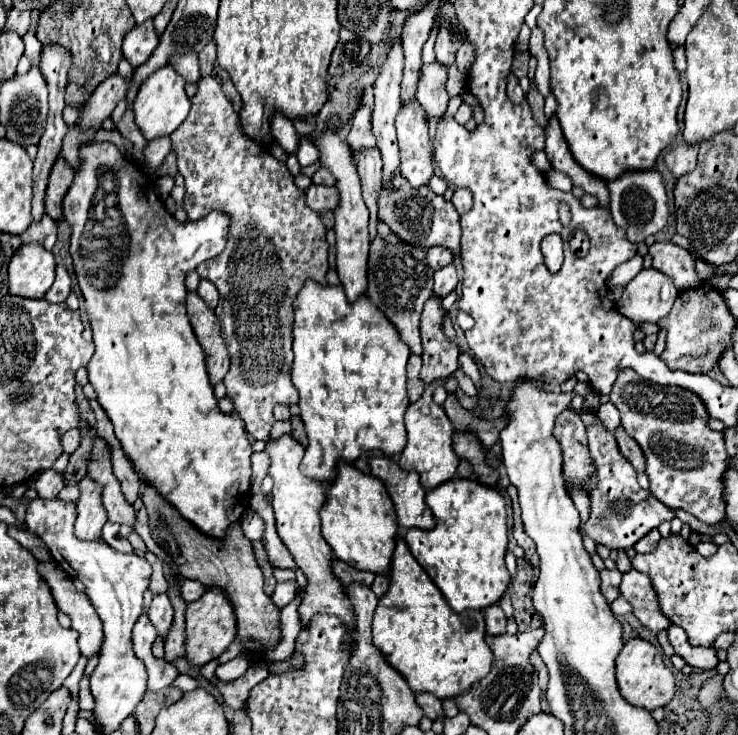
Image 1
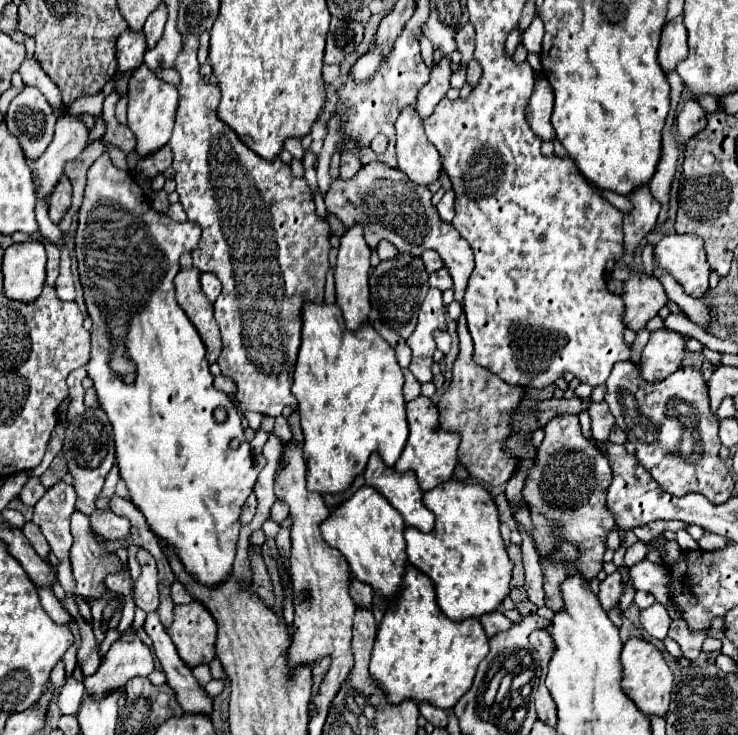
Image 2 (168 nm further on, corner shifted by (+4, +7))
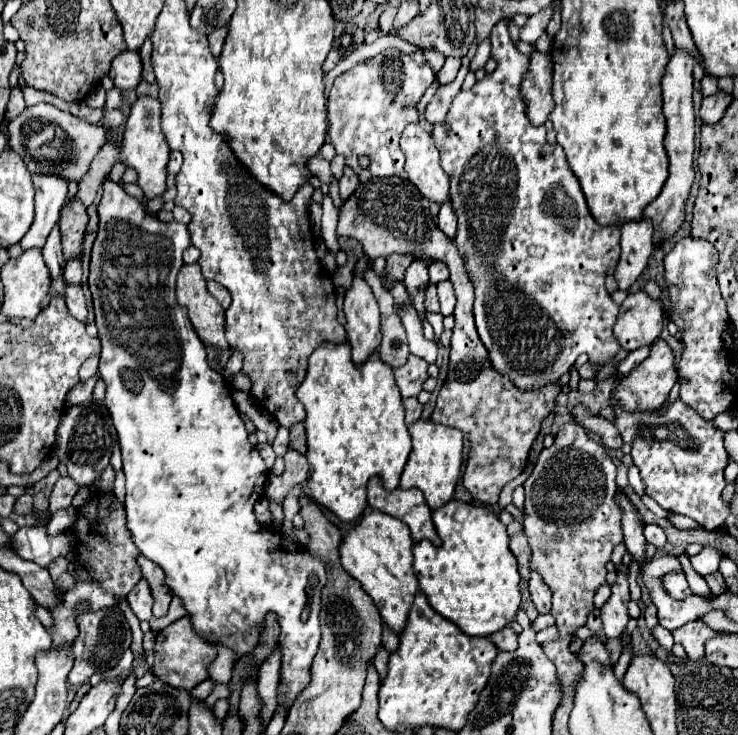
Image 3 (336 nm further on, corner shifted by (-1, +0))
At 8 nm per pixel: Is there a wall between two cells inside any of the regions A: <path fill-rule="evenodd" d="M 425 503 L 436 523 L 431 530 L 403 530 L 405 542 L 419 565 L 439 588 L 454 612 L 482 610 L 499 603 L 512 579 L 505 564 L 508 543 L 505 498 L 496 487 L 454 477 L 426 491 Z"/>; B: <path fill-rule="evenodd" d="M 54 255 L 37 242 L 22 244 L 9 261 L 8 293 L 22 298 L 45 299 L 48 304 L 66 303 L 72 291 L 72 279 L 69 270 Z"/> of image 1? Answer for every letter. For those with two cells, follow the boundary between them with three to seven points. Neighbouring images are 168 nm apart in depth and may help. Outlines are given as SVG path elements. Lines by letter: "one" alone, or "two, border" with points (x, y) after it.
A: one
B: two, border (57, 261), (54, 281), (44, 298)

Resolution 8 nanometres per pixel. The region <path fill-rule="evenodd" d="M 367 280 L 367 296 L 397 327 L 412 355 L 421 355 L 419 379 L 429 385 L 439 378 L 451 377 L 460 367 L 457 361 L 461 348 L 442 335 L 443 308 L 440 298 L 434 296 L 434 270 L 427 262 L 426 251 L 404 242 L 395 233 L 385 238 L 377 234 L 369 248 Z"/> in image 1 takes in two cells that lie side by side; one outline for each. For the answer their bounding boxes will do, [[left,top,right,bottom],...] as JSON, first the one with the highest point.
[[367,233,434,355],[419,296,461,385]]

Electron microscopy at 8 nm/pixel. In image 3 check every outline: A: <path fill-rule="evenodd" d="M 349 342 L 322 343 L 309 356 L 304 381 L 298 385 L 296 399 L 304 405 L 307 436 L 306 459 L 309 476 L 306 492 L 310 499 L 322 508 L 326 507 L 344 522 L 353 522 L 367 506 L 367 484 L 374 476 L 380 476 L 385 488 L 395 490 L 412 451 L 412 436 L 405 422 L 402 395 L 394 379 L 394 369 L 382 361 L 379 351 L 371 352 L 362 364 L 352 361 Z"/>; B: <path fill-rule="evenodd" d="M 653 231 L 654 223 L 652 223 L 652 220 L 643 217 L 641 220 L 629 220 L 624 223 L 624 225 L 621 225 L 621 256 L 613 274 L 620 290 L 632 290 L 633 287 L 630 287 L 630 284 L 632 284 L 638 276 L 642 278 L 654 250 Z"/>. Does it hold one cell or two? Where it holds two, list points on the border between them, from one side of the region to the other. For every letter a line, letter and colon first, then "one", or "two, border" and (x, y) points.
A: one
B: one

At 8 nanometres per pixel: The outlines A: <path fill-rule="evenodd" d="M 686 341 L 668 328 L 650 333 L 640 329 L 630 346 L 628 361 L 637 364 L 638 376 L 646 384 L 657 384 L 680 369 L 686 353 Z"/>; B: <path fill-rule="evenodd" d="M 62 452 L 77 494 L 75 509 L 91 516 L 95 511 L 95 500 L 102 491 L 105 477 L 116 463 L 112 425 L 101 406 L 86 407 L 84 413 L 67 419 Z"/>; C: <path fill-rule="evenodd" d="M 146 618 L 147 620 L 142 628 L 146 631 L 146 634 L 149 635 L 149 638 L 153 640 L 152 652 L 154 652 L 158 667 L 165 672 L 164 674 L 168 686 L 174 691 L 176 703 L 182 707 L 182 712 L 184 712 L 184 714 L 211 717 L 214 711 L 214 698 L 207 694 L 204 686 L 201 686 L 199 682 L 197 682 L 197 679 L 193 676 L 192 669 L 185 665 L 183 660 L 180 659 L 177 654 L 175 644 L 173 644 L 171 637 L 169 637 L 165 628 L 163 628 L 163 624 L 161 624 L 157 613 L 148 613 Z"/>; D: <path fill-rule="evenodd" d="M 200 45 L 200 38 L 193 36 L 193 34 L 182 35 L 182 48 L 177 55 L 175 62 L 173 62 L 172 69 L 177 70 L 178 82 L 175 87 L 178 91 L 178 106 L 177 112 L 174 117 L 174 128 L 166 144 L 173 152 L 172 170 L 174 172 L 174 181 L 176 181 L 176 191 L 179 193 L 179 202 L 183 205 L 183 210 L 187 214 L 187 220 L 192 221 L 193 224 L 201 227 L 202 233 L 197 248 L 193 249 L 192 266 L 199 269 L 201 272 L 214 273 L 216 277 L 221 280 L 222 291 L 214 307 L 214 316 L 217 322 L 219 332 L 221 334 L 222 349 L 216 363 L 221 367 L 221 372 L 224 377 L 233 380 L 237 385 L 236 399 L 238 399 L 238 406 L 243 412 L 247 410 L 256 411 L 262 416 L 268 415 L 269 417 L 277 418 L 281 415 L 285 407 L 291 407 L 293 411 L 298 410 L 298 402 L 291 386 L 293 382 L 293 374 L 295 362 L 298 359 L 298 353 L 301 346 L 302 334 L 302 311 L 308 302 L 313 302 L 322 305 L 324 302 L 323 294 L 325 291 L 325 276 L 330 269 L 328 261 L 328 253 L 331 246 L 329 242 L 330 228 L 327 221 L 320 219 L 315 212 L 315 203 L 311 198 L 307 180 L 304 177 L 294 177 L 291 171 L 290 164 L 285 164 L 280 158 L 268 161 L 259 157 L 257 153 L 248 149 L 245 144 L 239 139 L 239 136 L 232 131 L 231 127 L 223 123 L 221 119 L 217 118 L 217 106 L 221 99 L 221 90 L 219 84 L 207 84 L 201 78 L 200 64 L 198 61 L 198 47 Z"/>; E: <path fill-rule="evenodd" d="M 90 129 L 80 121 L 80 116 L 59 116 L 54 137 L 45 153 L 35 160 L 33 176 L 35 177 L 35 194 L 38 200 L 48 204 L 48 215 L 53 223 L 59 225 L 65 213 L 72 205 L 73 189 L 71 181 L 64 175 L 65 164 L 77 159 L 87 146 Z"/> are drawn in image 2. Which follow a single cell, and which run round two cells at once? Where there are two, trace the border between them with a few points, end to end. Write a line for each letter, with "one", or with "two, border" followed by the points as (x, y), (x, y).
A: two, border (650, 333), (647, 342), (640, 352), (637, 364)
B: one
C: one
D: one
E: two, border (63, 174), (52, 191), (48, 204)

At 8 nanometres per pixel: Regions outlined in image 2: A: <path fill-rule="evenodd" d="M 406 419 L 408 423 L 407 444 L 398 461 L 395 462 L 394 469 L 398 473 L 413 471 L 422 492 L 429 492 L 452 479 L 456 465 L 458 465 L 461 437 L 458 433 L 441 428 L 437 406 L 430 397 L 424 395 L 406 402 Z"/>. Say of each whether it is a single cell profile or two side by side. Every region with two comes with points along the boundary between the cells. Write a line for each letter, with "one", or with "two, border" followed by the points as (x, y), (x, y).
A: one

